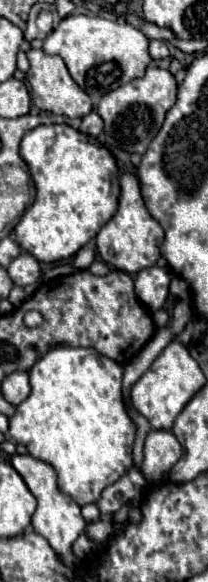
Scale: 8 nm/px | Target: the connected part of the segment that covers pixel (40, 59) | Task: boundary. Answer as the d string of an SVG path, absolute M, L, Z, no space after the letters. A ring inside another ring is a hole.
M30 49L28 51L28 61L30 61L30 69L26 73L28 83L32 87L32 103L38 109L56 113L56 115L66 115L70 119L74 117L86 117L92 111L92 103L90 97L74 83L74 79L70 77L62 57L58 55L46 55L42 49Z

